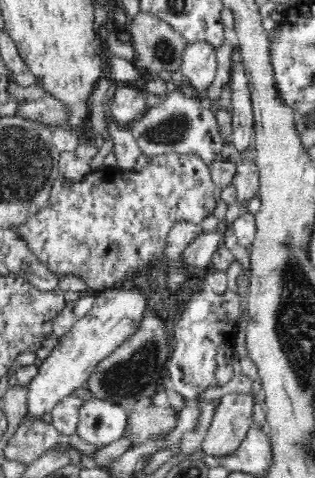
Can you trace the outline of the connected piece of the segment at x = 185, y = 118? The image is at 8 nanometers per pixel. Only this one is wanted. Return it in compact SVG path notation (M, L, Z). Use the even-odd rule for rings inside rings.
M174 90L162 97L162 102L152 106L142 117L132 122L127 129L136 137L138 146L148 157L164 154L195 154L210 166L221 159L225 141L220 137L217 119L210 108L204 106L199 95Z

